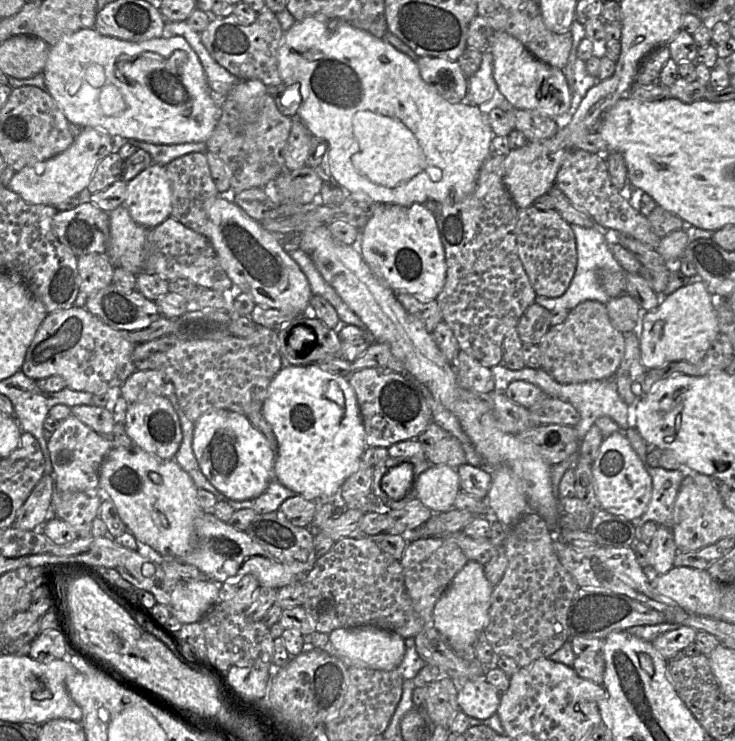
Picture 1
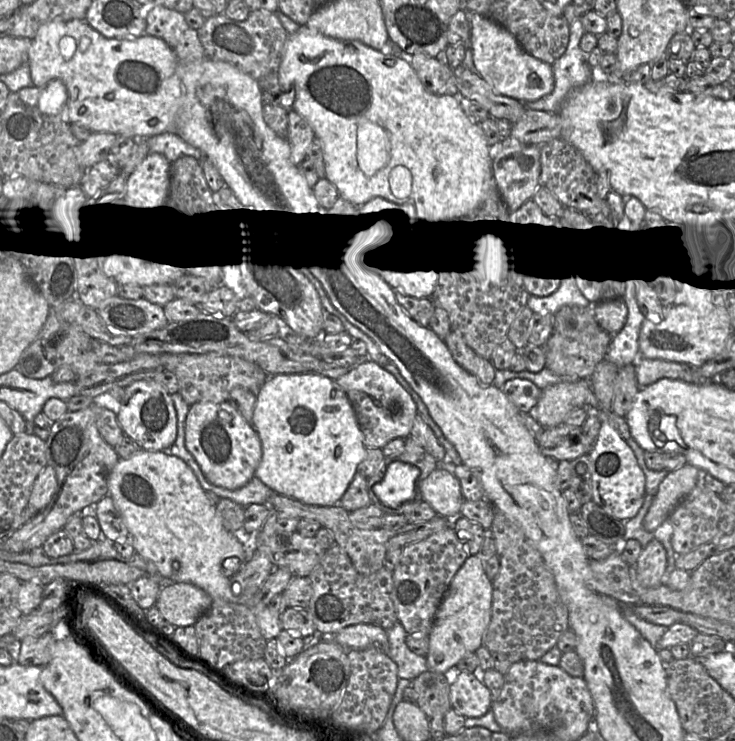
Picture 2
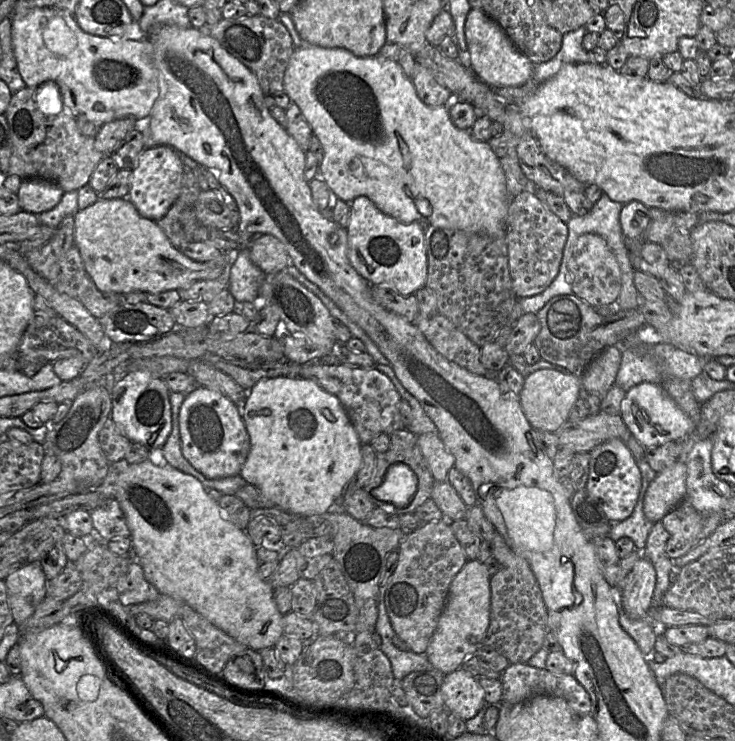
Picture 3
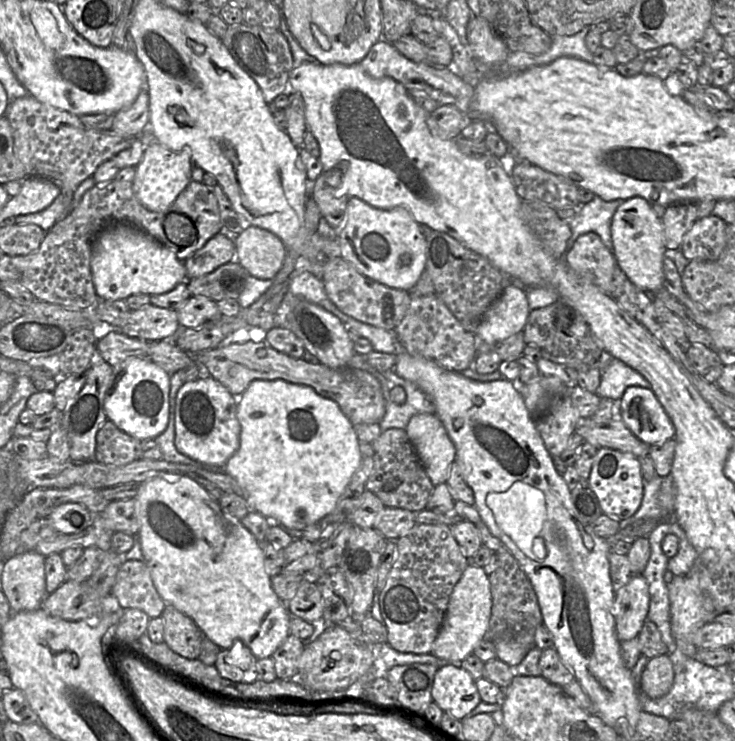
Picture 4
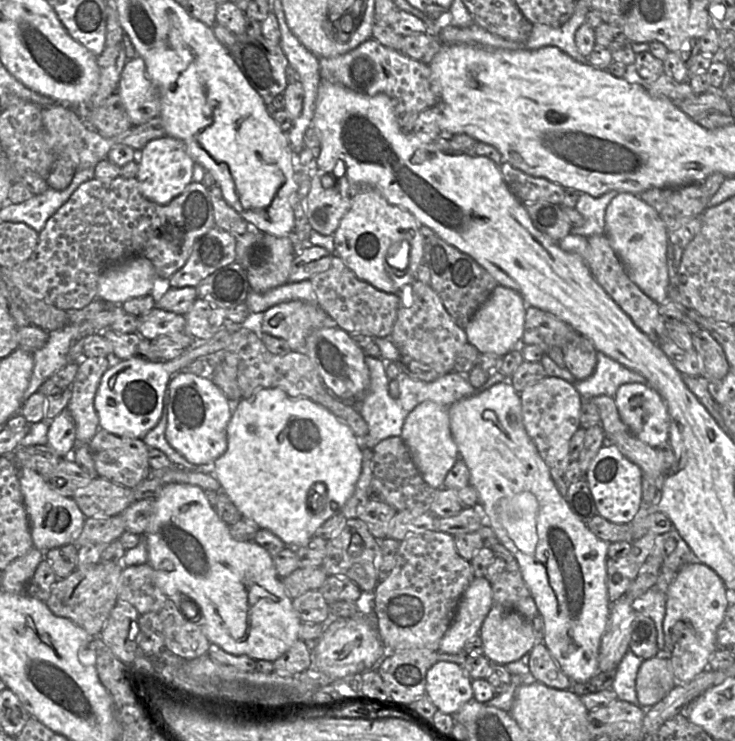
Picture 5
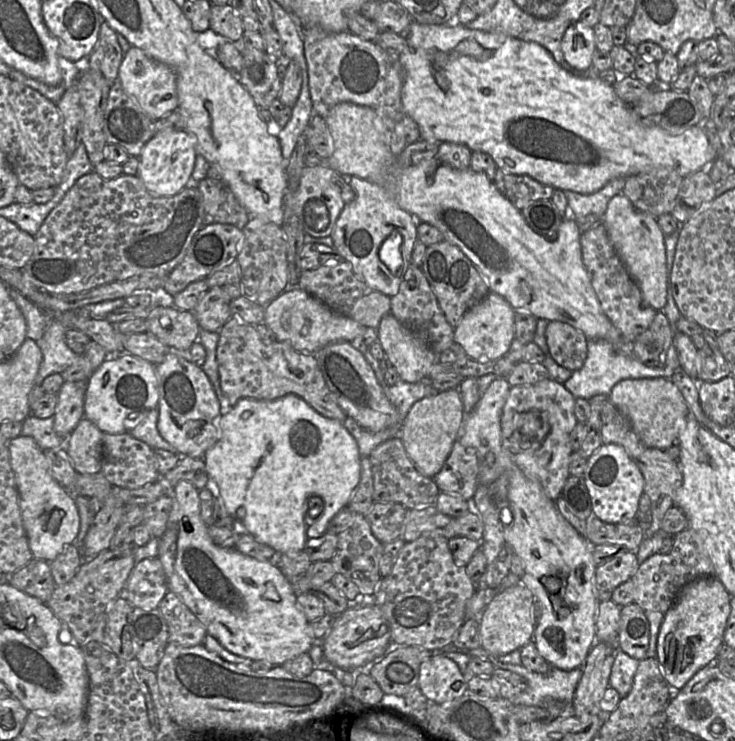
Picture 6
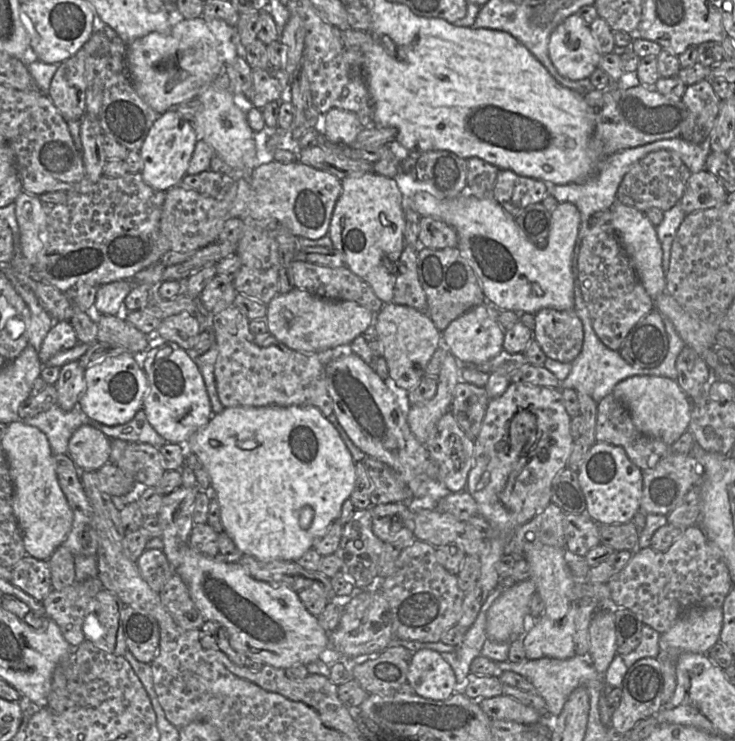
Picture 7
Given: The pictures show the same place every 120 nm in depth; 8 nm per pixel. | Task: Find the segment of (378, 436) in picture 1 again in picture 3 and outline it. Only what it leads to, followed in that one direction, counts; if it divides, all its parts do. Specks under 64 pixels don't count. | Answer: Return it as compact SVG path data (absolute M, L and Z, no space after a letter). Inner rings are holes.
M313 359L300 367L298 378L314 380L325 391L337 396L346 410L362 444L370 442L382 433L392 434L404 429L399 412L401 395L391 379L374 368L363 368L348 364L324 364L320 359Z

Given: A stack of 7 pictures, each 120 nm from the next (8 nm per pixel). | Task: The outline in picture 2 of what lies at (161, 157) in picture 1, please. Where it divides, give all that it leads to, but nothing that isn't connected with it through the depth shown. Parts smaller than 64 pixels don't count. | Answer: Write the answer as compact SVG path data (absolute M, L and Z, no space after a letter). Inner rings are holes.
M163 133L148 139L148 147L151 153L159 153L172 163L183 156L192 156L197 159L201 166L204 154L197 148L186 143L174 133Z

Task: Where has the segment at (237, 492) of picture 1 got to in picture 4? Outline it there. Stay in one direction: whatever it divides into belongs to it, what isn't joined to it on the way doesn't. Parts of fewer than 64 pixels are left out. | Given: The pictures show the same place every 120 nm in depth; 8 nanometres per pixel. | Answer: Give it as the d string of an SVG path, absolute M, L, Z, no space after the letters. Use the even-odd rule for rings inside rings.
M206 373L194 381L185 382L176 396L175 447L189 458L217 467L224 467L240 446L241 426L236 416L237 402L234 396L217 380Z

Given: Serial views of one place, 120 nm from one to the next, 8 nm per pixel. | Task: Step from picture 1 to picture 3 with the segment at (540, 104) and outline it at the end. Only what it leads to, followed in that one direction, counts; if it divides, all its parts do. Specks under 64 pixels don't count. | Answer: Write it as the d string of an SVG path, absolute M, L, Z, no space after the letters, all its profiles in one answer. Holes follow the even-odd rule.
M472 8L465 23L472 72L491 88L519 87L533 76L534 64L511 41L505 31L483 11Z

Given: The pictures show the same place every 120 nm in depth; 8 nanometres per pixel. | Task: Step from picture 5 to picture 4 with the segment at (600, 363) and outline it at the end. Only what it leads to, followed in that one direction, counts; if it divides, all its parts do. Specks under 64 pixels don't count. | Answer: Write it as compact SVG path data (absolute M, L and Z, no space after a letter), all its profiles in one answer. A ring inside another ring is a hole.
M611 358L602 372L596 394L619 402L626 388L639 386L649 388L650 384L639 372L617 358Z

